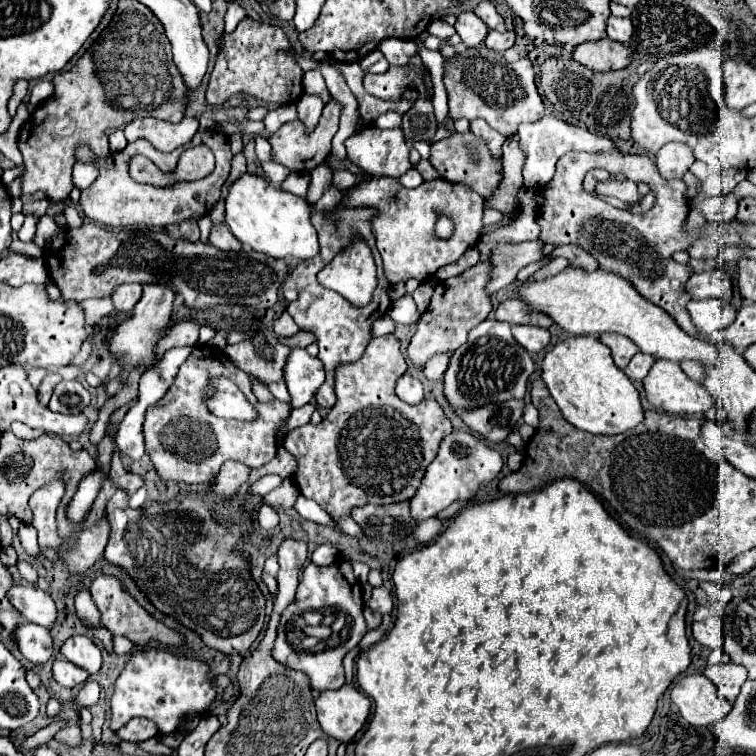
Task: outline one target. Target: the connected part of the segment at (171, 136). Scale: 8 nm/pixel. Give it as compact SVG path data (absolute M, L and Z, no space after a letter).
M184 117L180 123L162 123L158 119L134 119L126 125L124 135L126 141L134 141L146 137L160 151L174 151L190 143L194 133L198 131L198 121L194 117Z

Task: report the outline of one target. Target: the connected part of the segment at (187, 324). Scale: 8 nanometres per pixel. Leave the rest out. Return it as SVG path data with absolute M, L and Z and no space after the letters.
M181 321L173 325L168 335L157 344L155 354L157 361L172 347L195 345L198 343L200 326L192 321Z

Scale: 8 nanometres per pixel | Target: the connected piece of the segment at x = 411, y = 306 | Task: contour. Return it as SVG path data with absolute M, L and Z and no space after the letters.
M410 295L398 299L392 303L392 311L390 317L400 323L400 325L416 325L420 321L420 313L416 309L416 303L412 301Z

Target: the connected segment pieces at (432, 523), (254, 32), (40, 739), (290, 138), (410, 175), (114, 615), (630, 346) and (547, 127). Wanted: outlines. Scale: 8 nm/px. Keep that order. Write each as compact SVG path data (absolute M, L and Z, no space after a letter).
M432 517L432 519L428 519L428 521L418 523L416 529L410 533L410 537L412 537L414 541L418 541L418 543L428 543L428 541L432 541L432 539L440 533L442 525L444 525L444 521Z
M250 17L242 19L234 33L222 35L220 53L210 75L206 99L212 105L218 105L232 95L252 95L268 103L288 105L296 103L304 95L302 75L304 71L294 63L294 59L286 53L288 39L282 29L254 21Z
M54 721L54 723L50 723L48 727L40 729L38 733L34 733L34 735L25 739L20 745L20 749L28 750L48 743L48 741L52 739L52 735L62 729L62 725L64 725L64 721Z
M332 99L324 107L322 117L320 117L320 123L312 131L312 135L304 135L304 127L302 127L302 123L298 123L298 119L282 125L274 135L268 137L268 143L272 147L272 153L270 153L272 155L272 161L288 167L294 173L310 173L316 165L320 165L320 163L324 163L328 159L330 149L332 149L332 145L330 145L332 143L332 137L338 131L338 121L340 121L340 105Z
M412 168L404 175L402 175L399 178L399 181L403 187L414 189L422 184L424 180L421 174L415 168Z
M100 575L92 585L90 585L90 595L94 599L94 603L98 605L100 613L102 613L102 623L104 627L112 633L112 635L122 635L130 641L134 641L136 645L146 645L150 639L158 639L162 641L162 645L174 647L174 645L184 645L184 639L180 633L176 633L174 629L166 627L164 623L158 623L154 617L150 617L136 601L134 597L122 589L120 581L116 577L110 575Z
M602 335L600 341L606 347L610 347L612 359L620 369L626 369L630 359L638 353L638 347L634 347L634 343L630 343L630 339L626 339L622 335Z
M546 115L534 123L522 123L518 127L518 135L520 135L520 147L526 151L526 165L524 165L524 185L528 189L540 189L550 182L556 173L556 161L570 151L612 151L614 143L610 139L592 135L586 129L580 129L576 125L568 125L558 117Z

